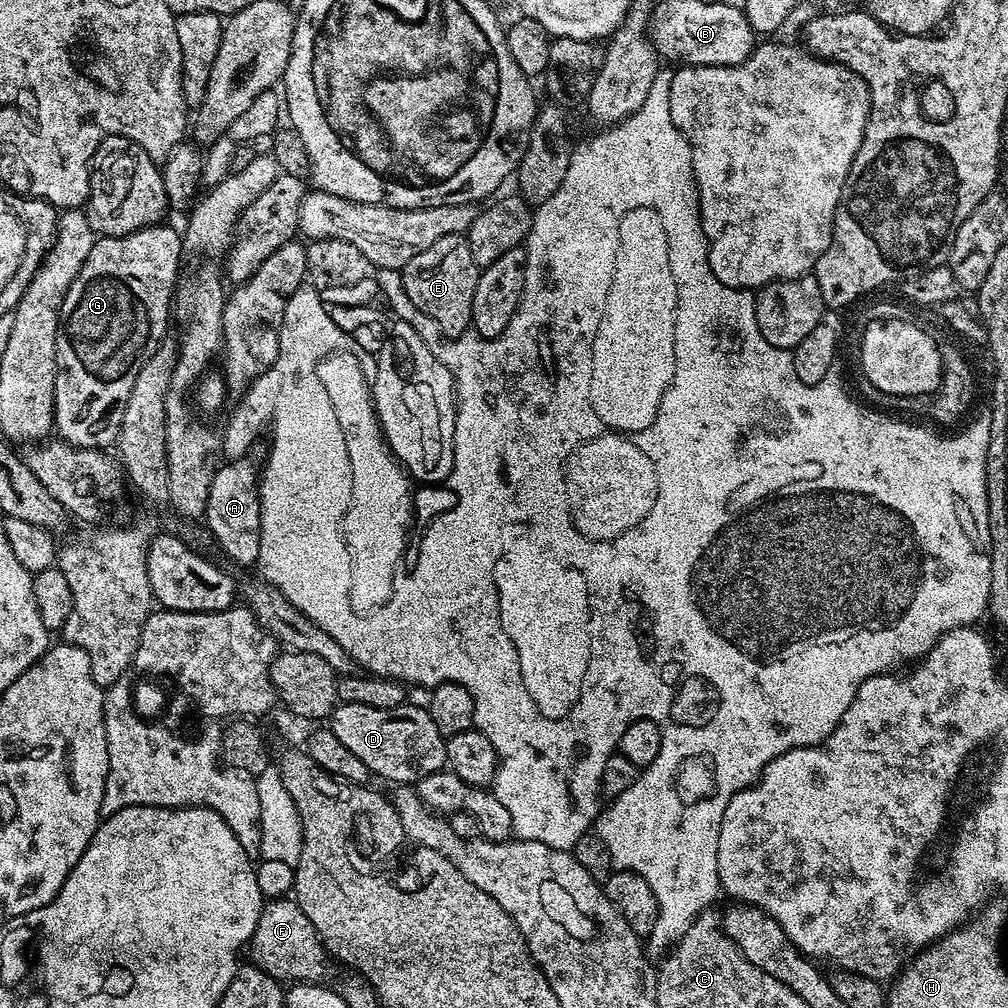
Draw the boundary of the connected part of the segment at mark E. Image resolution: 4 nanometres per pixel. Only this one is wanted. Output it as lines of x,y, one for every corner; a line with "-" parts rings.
446,234
446,238
438,238
434,246
426,246
402,269
404,274
404,290
410,302
422,310
440,327
440,335
445,338
463,336
469,331
474,306
474,290
478,286
481,269
470,255
470,246
463,235

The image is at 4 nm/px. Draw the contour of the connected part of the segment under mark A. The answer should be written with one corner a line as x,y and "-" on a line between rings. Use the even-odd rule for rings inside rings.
232,458
221,463
214,474
214,482
210,482
210,494
206,502
203,523
208,523
216,544
236,564
256,564
260,553
260,490
258,487
258,468
248,458

